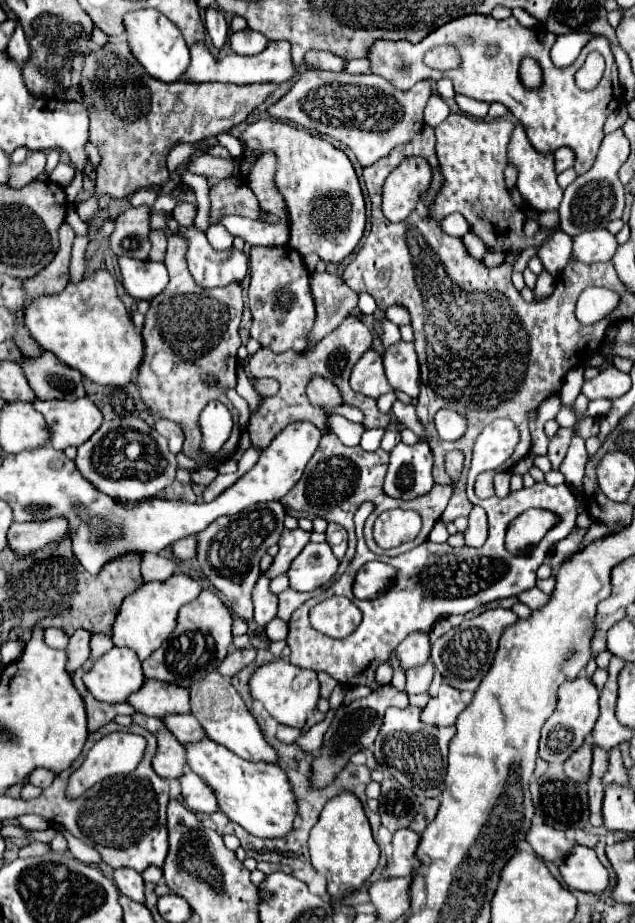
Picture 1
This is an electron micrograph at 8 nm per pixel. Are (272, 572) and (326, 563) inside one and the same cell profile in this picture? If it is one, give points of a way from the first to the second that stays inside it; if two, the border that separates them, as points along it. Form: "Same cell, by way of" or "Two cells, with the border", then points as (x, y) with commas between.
Two cells, with the border (287, 573), (292, 560), (311, 541)

